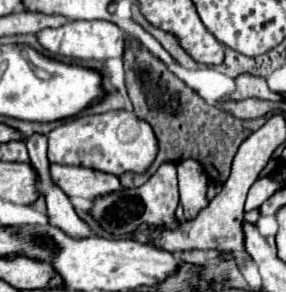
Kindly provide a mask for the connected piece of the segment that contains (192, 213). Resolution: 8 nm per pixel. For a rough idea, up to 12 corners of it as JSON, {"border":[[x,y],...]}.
{"border":[[198,161],[178,163],[184,219],[208,205],[208,175]]}

